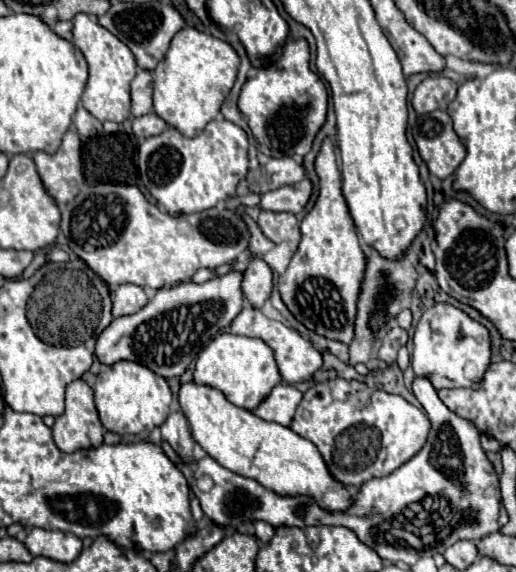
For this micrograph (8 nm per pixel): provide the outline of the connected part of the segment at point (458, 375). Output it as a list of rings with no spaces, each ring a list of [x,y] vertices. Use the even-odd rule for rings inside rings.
[[[440,302],[424,312],[414,332],[412,368],[416,376],[432,380],[436,390],[442,388],[478,388],[492,360],[492,340],[488,328],[472,320],[460,308]]]

